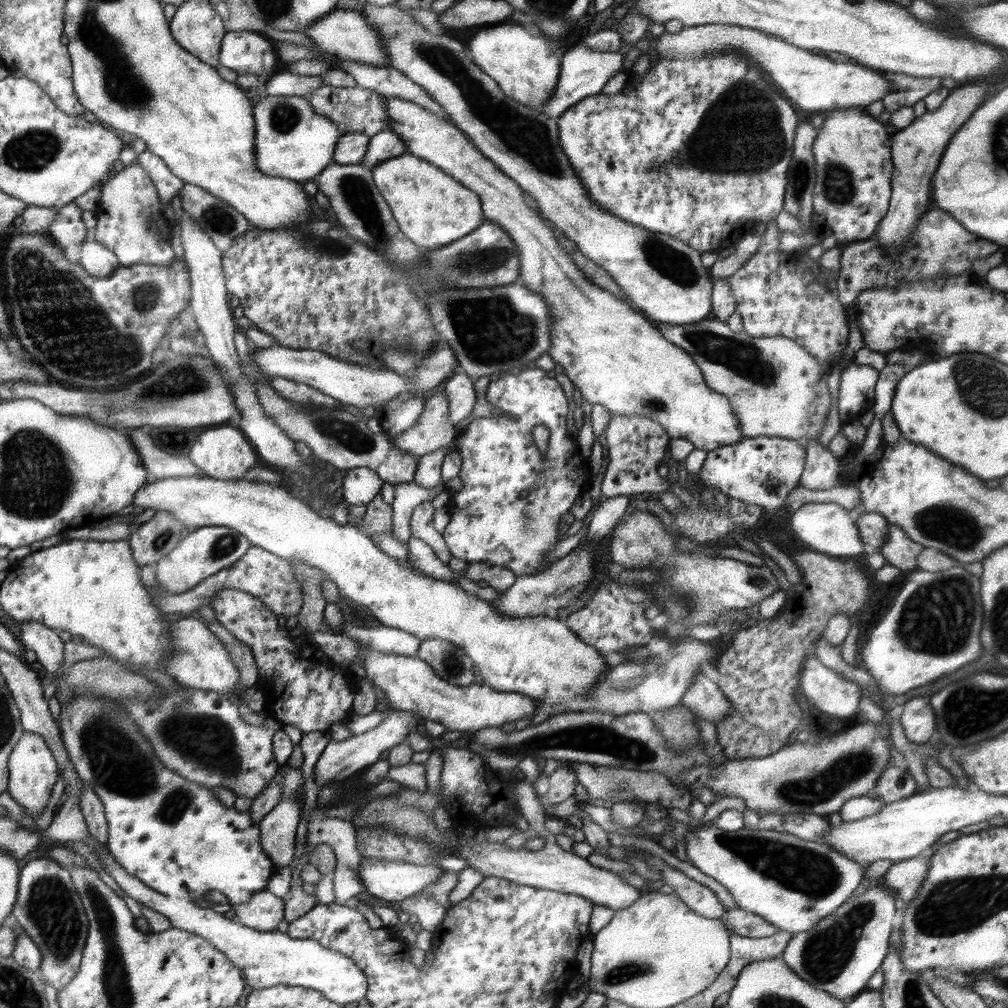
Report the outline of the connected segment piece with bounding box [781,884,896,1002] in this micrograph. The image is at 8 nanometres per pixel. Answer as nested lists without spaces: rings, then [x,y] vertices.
[[[880,884],[875,888],[868,888],[859,897],[842,904],[831,915],[821,918],[810,930],[794,933],[781,959],[810,986],[827,992],[838,1000],[848,1002],[860,992],[867,990],[868,980],[874,973],[879,972],[882,961],[889,954],[892,919],[896,914],[895,899],[895,894]]]

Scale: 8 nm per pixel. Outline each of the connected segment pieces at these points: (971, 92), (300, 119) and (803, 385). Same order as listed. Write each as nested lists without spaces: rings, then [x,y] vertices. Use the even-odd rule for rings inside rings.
[[[984,79],[965,84],[966,86],[961,84],[950,90],[938,110],[926,111],[922,116],[915,117],[910,126],[898,129],[891,134],[893,175],[891,176],[889,209],[874,235],[877,243],[885,248],[887,255],[897,255],[901,251],[901,246],[908,240],[922,213],[932,208],[932,177],[948,147],[949,140],[972,116],[972,113],[983,103],[986,94],[990,92],[990,81]]]
[[[261,94],[260,101],[253,106],[255,118],[255,162],[257,168],[267,176],[288,178],[290,180],[304,182],[318,176],[330,163],[333,162],[333,154],[336,144],[342,136],[342,130],[338,124],[334,124],[321,114],[313,111],[310,101],[302,96],[270,96]]]
[[[706,318],[702,322],[685,325],[655,323],[670,344],[682,348],[699,367],[704,383],[718,394],[728,396],[732,411],[740,423],[744,437],[778,437],[792,440],[806,437],[816,439],[828,420],[832,407],[828,378],[830,371],[822,368],[818,362],[794,340],[784,336],[761,336],[754,338],[745,331],[732,332],[726,322]]]

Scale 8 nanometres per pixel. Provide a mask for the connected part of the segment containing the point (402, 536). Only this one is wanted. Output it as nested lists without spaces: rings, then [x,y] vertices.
[[[398,484],[392,508],[392,531],[402,541],[407,543],[411,537],[410,521],[414,509],[422,502],[432,501],[435,496],[445,492],[445,485],[434,489],[422,489],[418,485]]]

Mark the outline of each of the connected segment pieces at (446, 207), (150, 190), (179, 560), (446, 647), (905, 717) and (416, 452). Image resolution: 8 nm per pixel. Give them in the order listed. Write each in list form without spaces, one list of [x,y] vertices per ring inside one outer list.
[[[409,152],[389,158],[384,162],[379,162],[371,171],[373,181],[380,191],[380,194],[391,208],[399,229],[414,244],[417,244],[426,251],[436,250],[446,243],[461,239],[462,236],[470,234],[470,232],[476,230],[486,221],[483,210],[481,209],[481,200],[475,192],[466,188],[459,181],[454,180],[453,176],[446,174],[441,168]]]
[[[140,163],[125,166],[100,185],[101,195],[95,210],[95,241],[111,250],[122,266],[132,264],[169,265],[174,259],[171,240],[176,229],[160,208],[158,191]]]
[[[201,526],[187,531],[185,536],[164,558],[156,562],[156,578],[162,590],[180,594],[194,588],[205,578],[233,565],[251,547],[251,542],[228,527]]]
[[[439,638],[421,641],[417,656],[425,660],[439,677],[452,684],[474,684],[473,660],[450,641]]]
[[[912,698],[898,711],[907,738],[916,744],[928,742],[936,730],[936,717],[928,698]]]
[[[445,393],[434,394],[426,400],[418,422],[391,438],[391,443],[418,458],[449,446],[457,436],[454,425],[449,423],[449,406]]]

